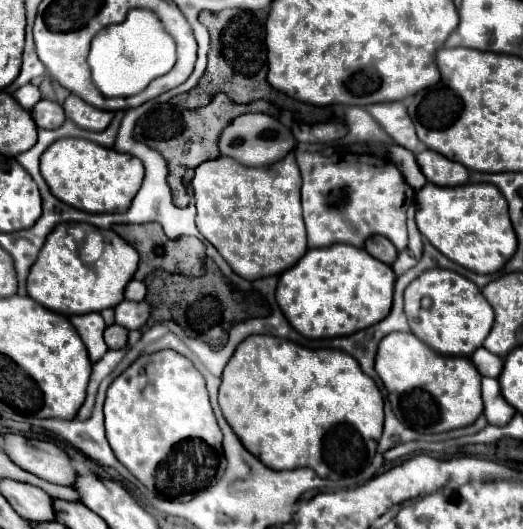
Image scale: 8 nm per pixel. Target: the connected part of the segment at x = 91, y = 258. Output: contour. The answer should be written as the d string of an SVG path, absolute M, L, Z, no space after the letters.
M82 222L58 224L30 268L28 296L64 316L114 308L124 298L124 288L138 268L138 258L138 252L112 230Z

